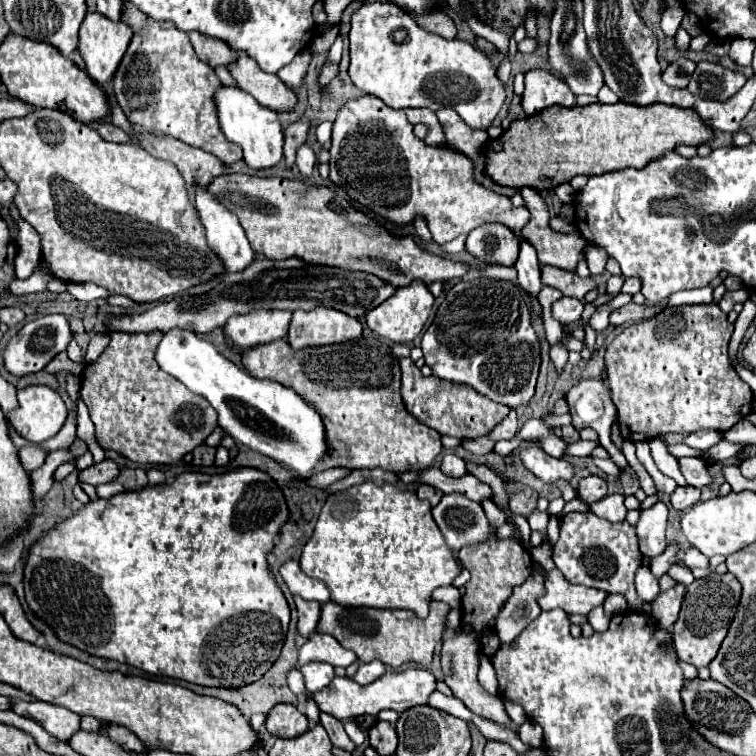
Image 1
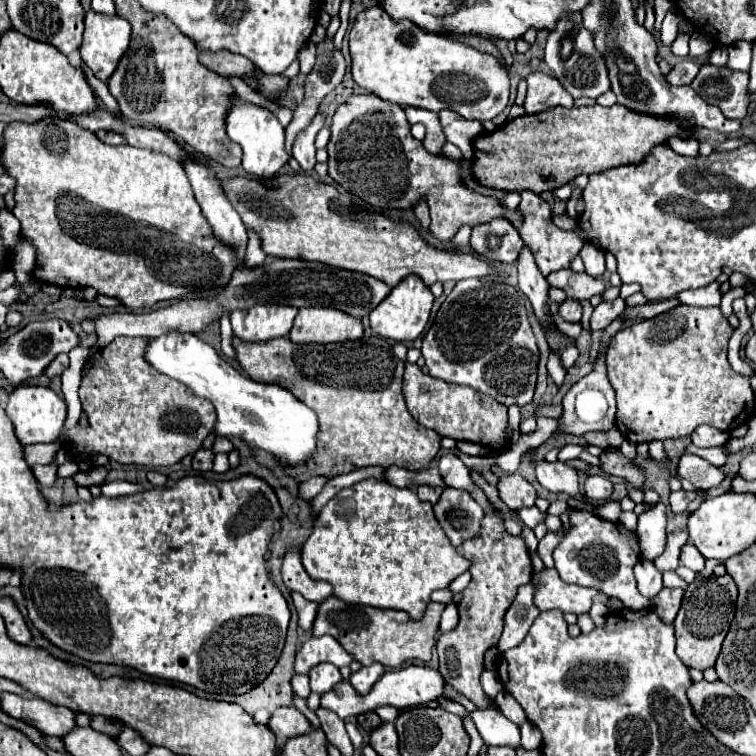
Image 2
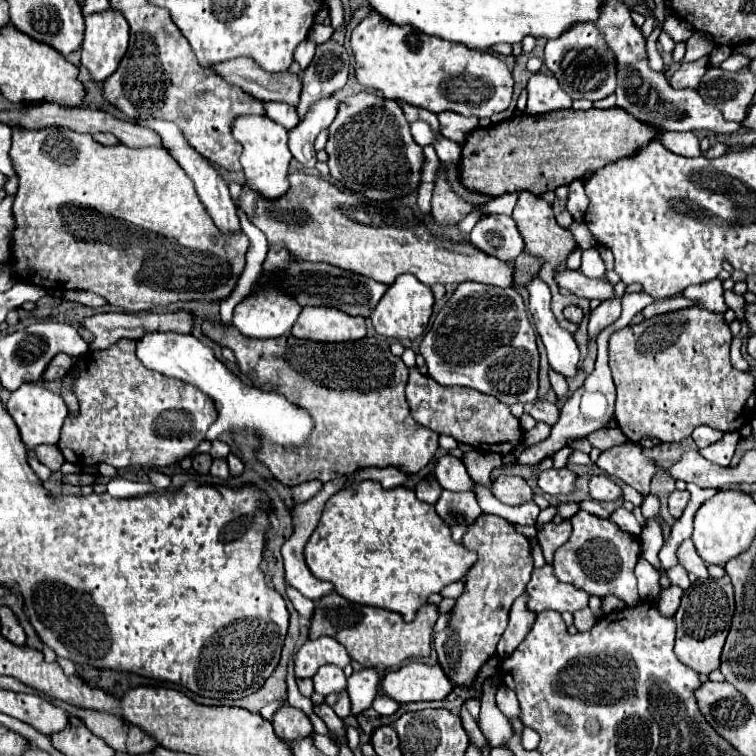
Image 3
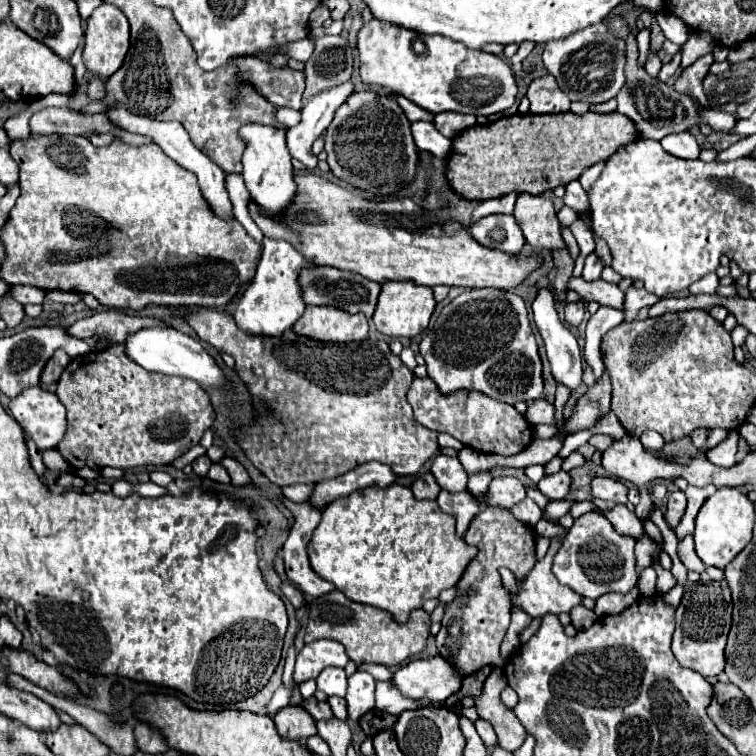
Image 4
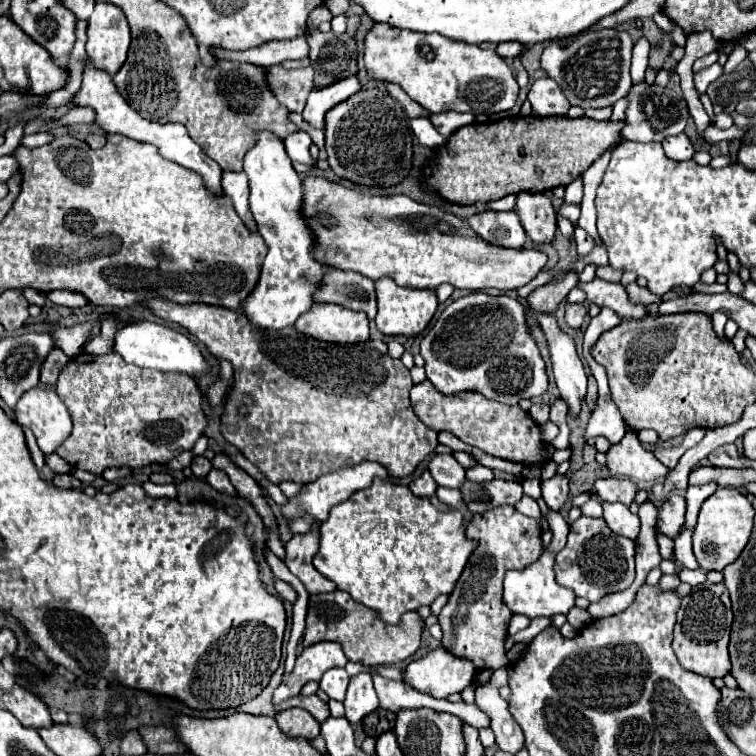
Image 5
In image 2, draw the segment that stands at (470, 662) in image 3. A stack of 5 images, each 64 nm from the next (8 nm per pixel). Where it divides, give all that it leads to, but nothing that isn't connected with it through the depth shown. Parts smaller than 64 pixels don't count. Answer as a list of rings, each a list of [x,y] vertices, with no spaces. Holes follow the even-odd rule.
[[[484,516],[480,532],[472,540],[466,540],[460,550],[466,558],[472,560],[472,580],[462,592],[462,600],[458,602],[460,620],[456,628],[440,634],[440,638],[436,640],[436,650],[440,656],[438,672],[456,692],[470,698],[478,708],[484,708],[490,704],[480,686],[484,652],[498,644],[506,610],[516,598],[518,588],[532,580],[532,562],[524,540],[520,536],[508,534],[504,528],[504,520],[498,516]]]

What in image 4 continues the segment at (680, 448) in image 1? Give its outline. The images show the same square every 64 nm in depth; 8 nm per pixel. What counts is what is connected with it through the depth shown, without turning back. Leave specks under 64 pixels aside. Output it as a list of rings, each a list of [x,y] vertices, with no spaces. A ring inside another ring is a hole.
[[[736,434],[726,438],[722,444],[706,452],[706,458],[716,466],[734,466],[736,464]]]

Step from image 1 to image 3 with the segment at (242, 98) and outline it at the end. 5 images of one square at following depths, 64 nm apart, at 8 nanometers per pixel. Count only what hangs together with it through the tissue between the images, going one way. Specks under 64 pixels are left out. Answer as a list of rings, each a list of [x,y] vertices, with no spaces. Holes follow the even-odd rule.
[[[240,116],[234,124],[232,136],[244,146],[240,162],[246,176],[246,186],[266,200],[278,200],[280,196],[284,196],[284,192],[288,192],[290,188],[290,182],[286,178],[292,160],[292,154],[286,144],[288,142],[286,128],[276,124],[268,116]]]

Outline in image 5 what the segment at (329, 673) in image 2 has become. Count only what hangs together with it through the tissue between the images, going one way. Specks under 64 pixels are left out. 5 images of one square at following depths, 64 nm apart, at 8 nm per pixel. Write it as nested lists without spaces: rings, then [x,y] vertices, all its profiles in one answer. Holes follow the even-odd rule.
[[[332,668],[328,670],[322,680],[320,680],[320,688],[334,700],[342,702],[344,700],[344,694],[346,694],[346,688],[348,688],[348,682],[350,682],[350,676],[344,668]]]

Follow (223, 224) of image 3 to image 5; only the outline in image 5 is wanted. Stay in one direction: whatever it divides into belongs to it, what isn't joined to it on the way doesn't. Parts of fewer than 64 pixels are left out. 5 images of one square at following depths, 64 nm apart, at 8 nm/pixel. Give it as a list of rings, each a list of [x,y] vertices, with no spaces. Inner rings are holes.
[[[86,60],[86,64],[84,64],[84,80],[82,80],[80,90],[74,94],[72,102],[76,106],[90,106],[96,112],[96,118],[94,118],[92,124],[96,128],[100,128],[104,134],[122,134],[122,136],[132,138],[136,142],[148,142],[148,144],[156,146],[162,158],[198,172],[204,178],[204,184],[210,192],[222,194],[222,186],[220,186],[222,170],[220,170],[220,166],[212,158],[208,158],[206,152],[188,136],[188,130],[182,124],[164,124],[162,126],[162,124],[156,124],[156,122],[150,122],[146,118],[142,118],[122,98],[116,84],[112,82],[112,76],[108,72],[102,72],[100,68],[96,68],[90,60]]]

